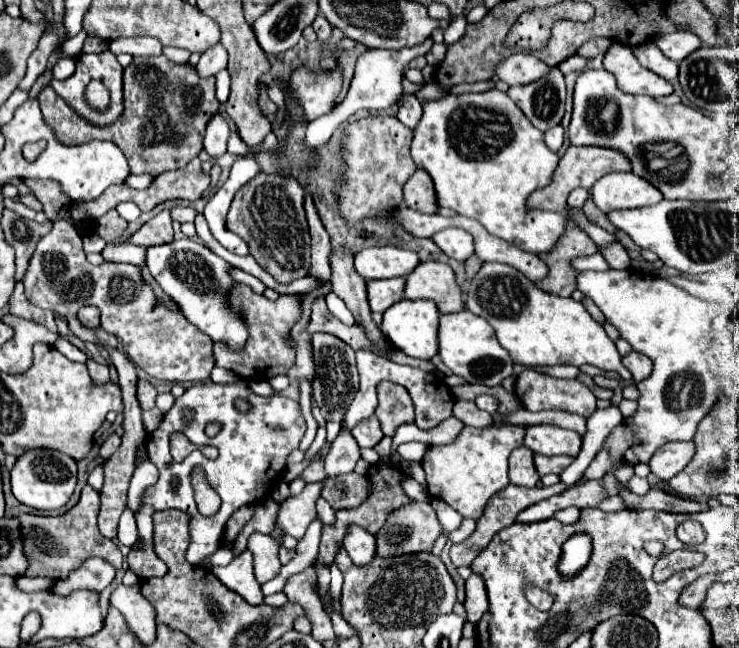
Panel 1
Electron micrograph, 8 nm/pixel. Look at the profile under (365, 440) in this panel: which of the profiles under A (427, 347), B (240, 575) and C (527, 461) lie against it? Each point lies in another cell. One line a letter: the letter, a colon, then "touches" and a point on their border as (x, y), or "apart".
A: apart
B: apart
C: apart

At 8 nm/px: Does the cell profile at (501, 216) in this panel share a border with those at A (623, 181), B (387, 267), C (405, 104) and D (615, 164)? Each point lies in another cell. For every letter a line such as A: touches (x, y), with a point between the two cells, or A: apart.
A: apart
B: apart
C: touches (420, 116)
D: touches (543, 188)

